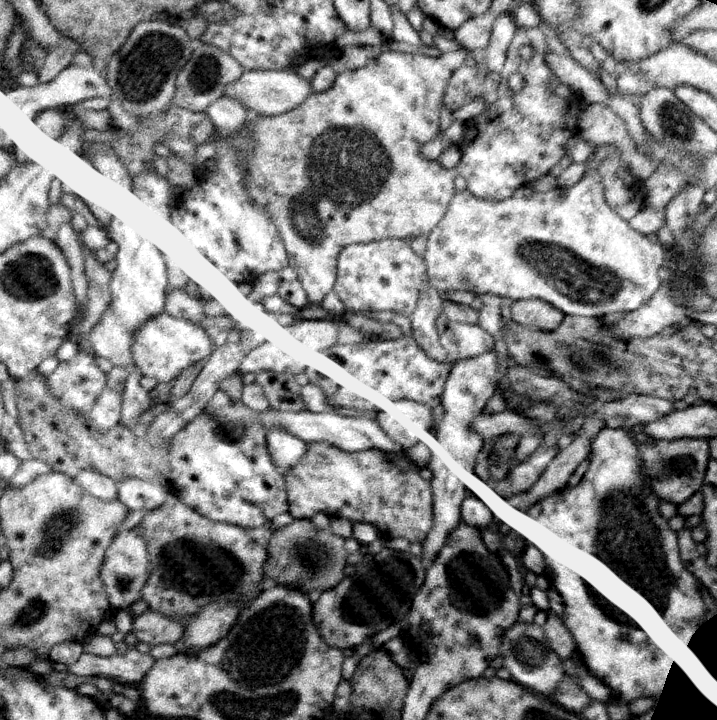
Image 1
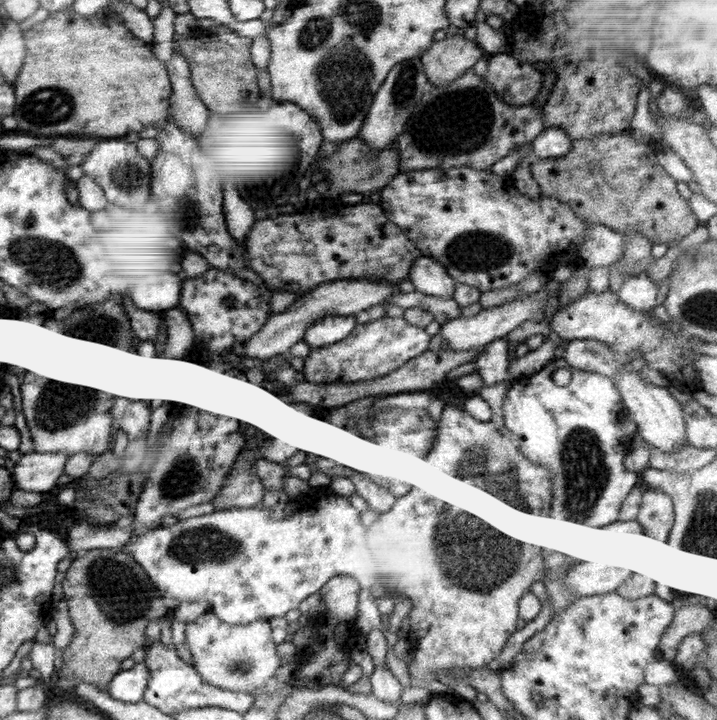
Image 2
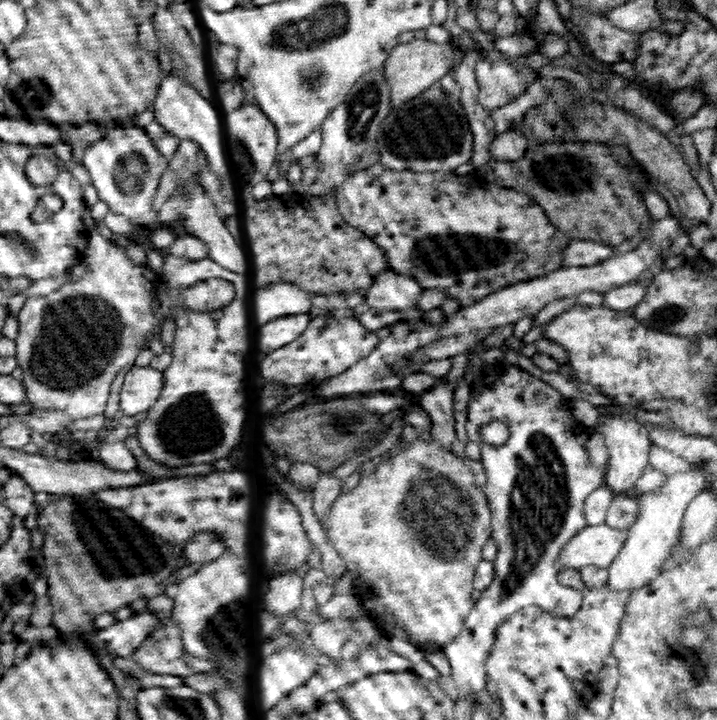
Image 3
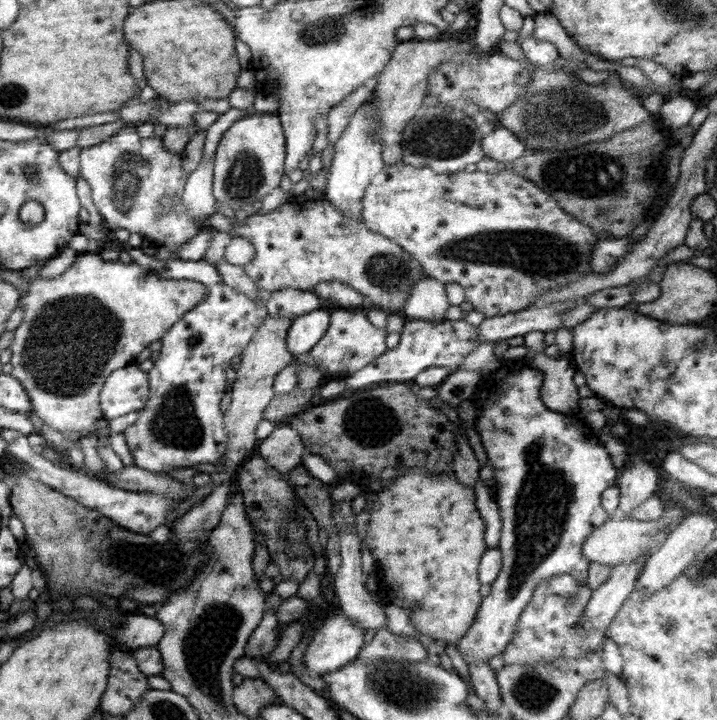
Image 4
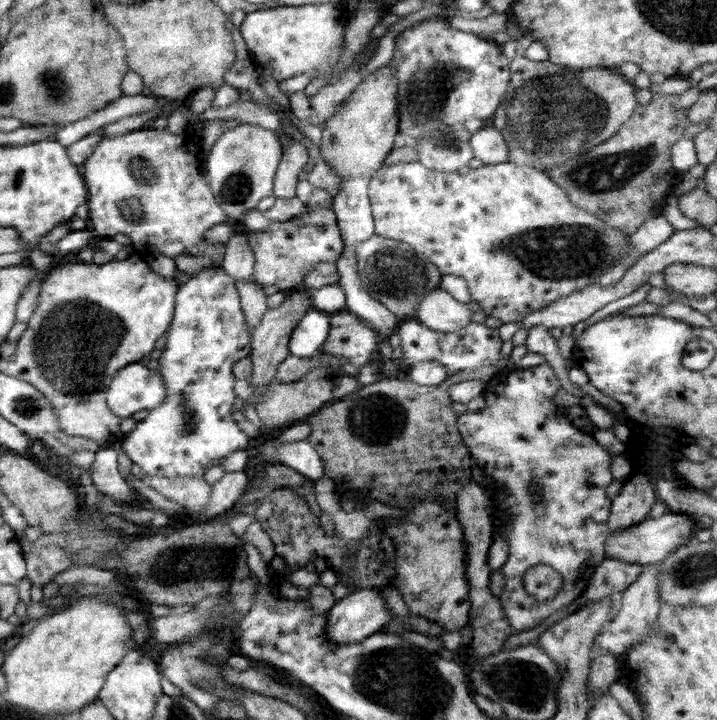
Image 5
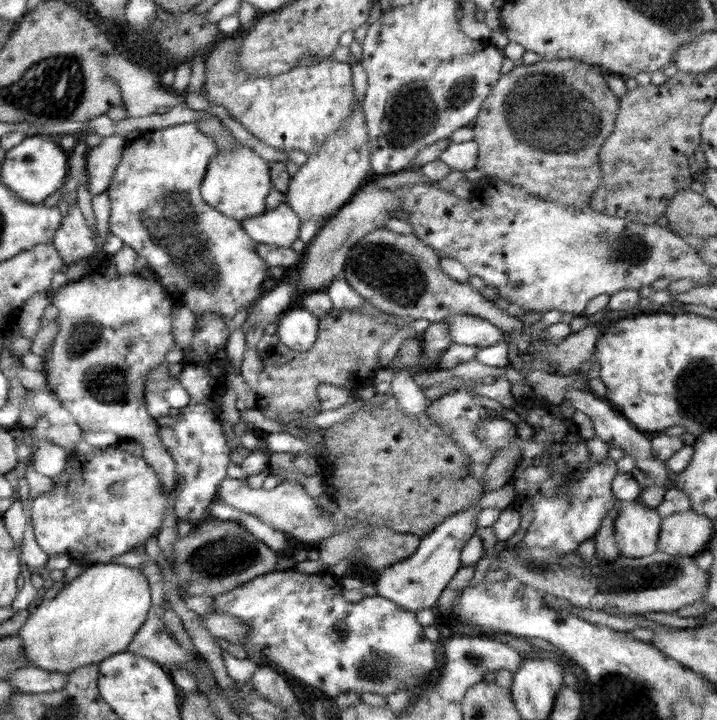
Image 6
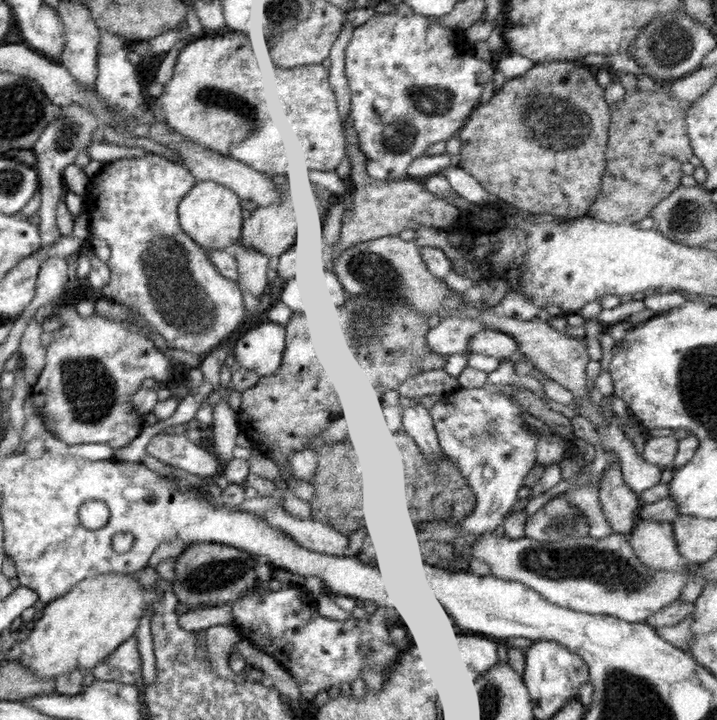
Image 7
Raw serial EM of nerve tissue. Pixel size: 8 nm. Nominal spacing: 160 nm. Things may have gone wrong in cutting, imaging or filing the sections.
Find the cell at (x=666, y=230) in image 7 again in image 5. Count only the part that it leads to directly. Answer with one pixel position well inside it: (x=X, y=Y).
(x=699, y=206)

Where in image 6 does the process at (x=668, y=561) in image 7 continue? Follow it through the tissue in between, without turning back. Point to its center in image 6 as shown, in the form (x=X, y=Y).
(x=637, y=527)

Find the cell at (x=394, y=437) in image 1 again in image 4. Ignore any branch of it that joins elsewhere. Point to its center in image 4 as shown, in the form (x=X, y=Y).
(x=307, y=330)

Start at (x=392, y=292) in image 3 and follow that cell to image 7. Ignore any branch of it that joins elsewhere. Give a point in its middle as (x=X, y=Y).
(x=489, y=342)

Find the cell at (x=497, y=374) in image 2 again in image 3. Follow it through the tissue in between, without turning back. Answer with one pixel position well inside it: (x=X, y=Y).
(x=439, y=403)

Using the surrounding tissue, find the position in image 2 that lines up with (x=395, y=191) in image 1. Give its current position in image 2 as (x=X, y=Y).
(x=421, y=544)

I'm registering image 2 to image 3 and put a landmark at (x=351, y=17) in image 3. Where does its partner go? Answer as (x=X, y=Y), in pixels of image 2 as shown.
(x=378, y=20)

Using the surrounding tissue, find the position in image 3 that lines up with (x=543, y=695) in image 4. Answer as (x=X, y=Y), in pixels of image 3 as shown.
(x=538, y=696)

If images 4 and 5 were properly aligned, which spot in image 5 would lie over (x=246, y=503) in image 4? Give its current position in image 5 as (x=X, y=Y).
(x=246, y=503)

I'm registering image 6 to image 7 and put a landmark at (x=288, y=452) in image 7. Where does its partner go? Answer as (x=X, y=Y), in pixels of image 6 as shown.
(x=313, y=434)

